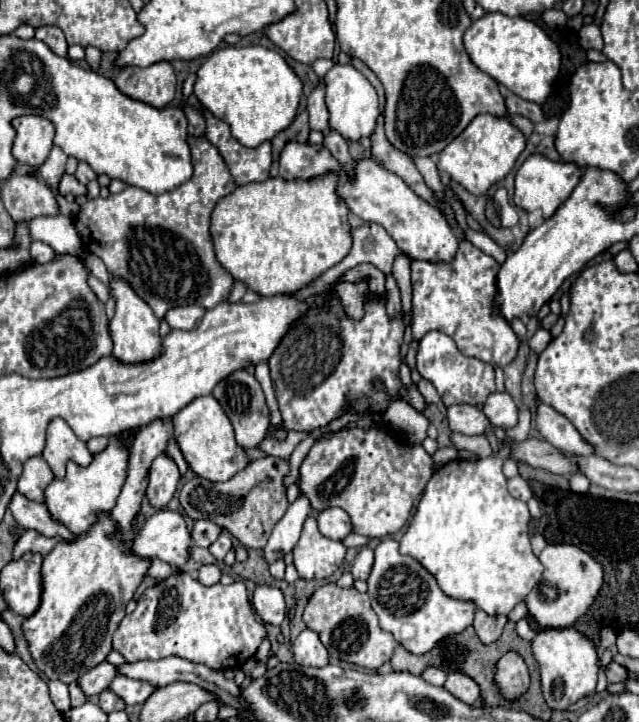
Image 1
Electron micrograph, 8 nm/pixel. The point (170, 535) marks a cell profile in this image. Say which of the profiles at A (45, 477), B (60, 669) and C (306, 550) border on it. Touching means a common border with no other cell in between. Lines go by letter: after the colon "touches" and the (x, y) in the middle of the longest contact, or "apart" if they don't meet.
A: apart
B: touches (140, 556)
C: apart

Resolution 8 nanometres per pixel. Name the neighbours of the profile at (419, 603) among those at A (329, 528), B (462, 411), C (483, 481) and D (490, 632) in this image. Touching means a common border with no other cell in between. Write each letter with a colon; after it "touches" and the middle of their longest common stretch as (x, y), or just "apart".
A: apart
B: apart
C: touches (434, 578)
D: touches (473, 617)

